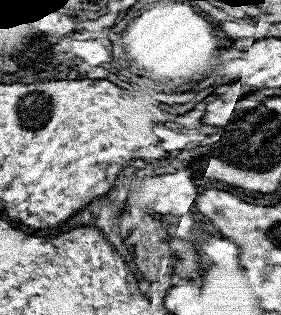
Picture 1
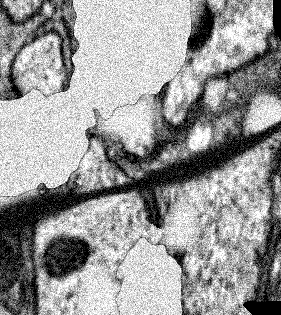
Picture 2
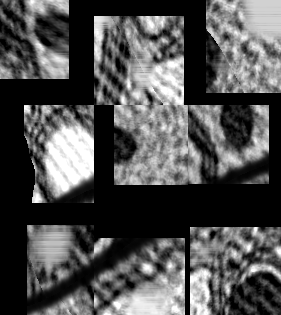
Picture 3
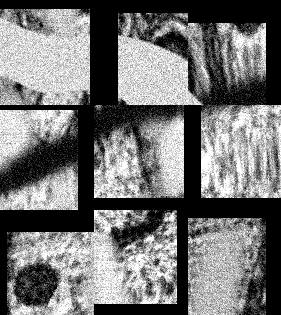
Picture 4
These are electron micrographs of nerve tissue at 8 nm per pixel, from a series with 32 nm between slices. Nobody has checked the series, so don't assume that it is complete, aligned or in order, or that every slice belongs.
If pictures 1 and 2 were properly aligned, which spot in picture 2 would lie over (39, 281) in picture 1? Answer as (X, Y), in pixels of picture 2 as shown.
(202, 229)

